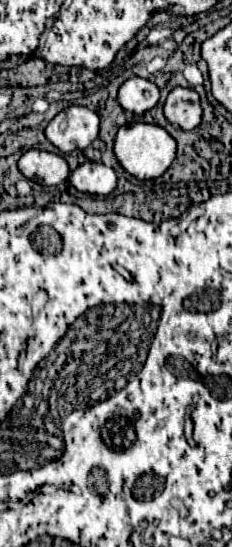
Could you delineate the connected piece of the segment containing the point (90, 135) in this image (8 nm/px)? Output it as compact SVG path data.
M70 105L60 111L46 127L46 139L62 153L86 149L98 137L98 115L88 107Z

